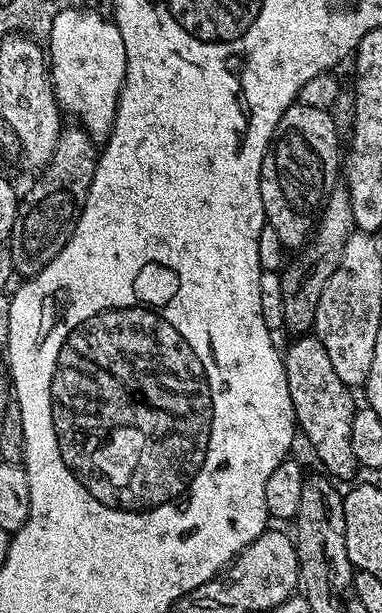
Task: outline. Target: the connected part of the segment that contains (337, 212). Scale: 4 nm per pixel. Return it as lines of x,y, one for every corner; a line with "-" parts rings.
334,187
325,200
317,218
317,227
313,230
309,244
296,254
293,262
284,266
280,274
283,297
284,328
293,335
305,335
315,326
315,311
319,307
319,295
323,295
323,287
327,287
327,279
339,267
339,259
343,259
343,247
347,247
347,239
355,231
353,212
349,190
345,187

